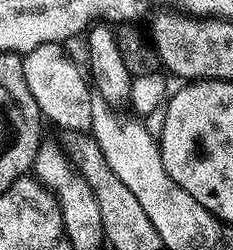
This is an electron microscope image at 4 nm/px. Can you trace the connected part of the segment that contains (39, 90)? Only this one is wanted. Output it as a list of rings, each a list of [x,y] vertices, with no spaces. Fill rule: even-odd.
[[[44,43],[24,53],[24,78],[46,121],[51,120],[64,131],[90,131],[93,90],[84,71],[73,64],[63,49],[61,44]]]

